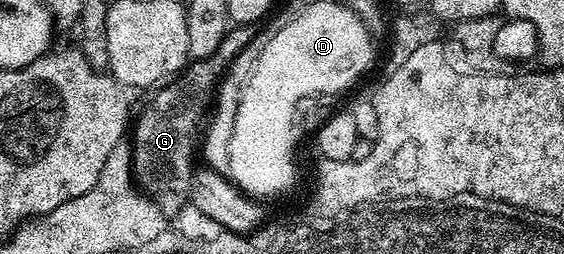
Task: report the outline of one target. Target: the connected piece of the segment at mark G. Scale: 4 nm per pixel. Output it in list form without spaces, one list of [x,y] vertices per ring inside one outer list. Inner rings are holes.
[[[253,24],[231,27],[224,42],[220,42],[220,46],[212,50],[208,58],[190,60],[177,76],[163,83],[153,93],[155,96],[147,102],[146,109],[139,116],[137,113],[132,124],[132,175],[135,185],[149,196],[163,213],[170,214],[177,208],[184,207],[186,203],[195,204],[203,212],[199,213],[205,219],[214,220],[228,230],[243,234],[257,232],[267,219],[265,210],[258,205],[261,203],[247,196],[227,177],[202,166],[194,168],[194,155],[199,155],[200,141],[203,139],[215,96],[218,95],[224,69],[245,50],[255,35],[256,28]]]

